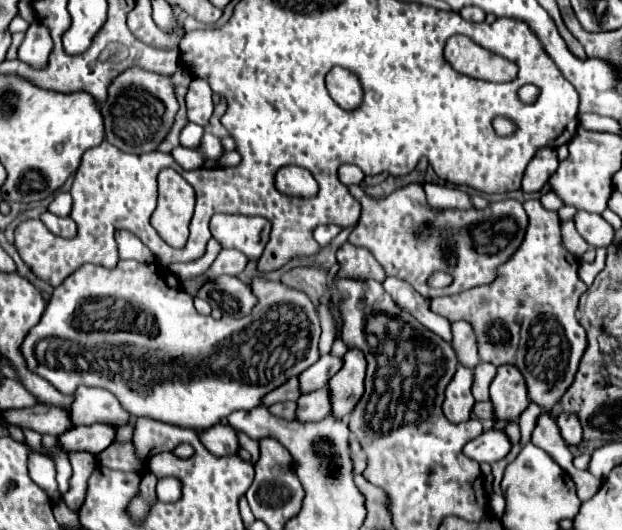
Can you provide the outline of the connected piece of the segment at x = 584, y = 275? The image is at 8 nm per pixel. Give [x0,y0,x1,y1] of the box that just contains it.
[578,248,606,286]

